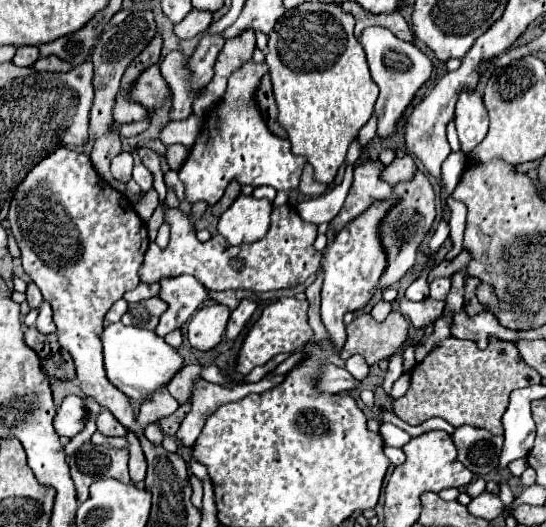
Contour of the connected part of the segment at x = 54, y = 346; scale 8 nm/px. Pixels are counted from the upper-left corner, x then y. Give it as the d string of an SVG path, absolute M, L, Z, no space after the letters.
M33 326L25 328L25 344L37 352L41 358L41 370L45 376L57 380L73 380L75 378L75 364L71 354L59 344L57 334L39 334Z

